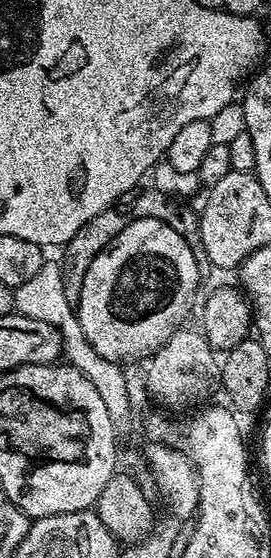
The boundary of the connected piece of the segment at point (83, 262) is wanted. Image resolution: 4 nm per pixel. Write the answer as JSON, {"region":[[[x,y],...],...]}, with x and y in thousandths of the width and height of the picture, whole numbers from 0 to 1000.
{"region":[[[546,332],[528,339],[469,342],[435,362],[410,364],[391,375],[376,375],[376,382],[362,382],[362,389],[317,396],[317,403],[303,403],[303,410],[288,410],[288,418],[273,418],[273,425],[258,425],[258,432],[240,435],[229,444],[236,464],[229,462],[221,478],[232,516],[255,539],[269,547],[295,541],[280,532],[280,522],[303,525],[295,493],[317,493],[317,482],[332,482],[332,468],[347,468],[347,461],[362,461],[362,453],[376,453],[376,446],[391,446],[391,439],[406,439],[406,432],[421,432],[421,425],[435,425],[435,418],[450,418],[450,410],[465,410],[465,403],[513,392],[565,392],[627,403],[627,410],[642,410],[642,418],[657,418],[701,439],[701,446],[716,453],[716,468],[731,468],[731,482],[742,489],[768,486],[775,473],[760,461],[760,446],[745,439],[727,373],[720,369],[708,373],[708,367],[690,362],[649,371],[661,360],[646,349],[616,349],[583,337]]]}

